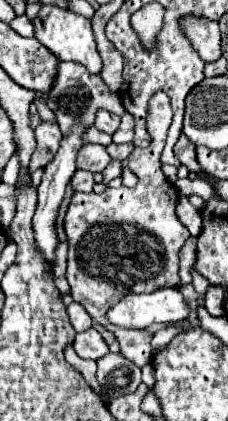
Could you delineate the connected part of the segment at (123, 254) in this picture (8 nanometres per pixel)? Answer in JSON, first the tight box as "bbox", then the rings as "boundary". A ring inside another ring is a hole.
{"bbox":[64,92,190,368],"boundary":[[[156,92],[150,98],[148,104],[148,116],[146,116],[146,130],[150,134],[150,146],[148,148],[134,148],[128,157],[128,167],[138,176],[138,184],[134,188],[106,188],[102,194],[90,192],[90,194],[74,194],[68,214],[64,218],[64,228],[68,234],[70,250],[68,250],[68,270],[66,278],[70,284],[70,294],[74,302],[82,304],[86,312],[92,316],[92,320],[112,334],[116,334],[116,340],[120,344],[120,352],[138,364],[140,368],[151,361],[151,346],[146,346],[152,340],[152,332],[146,330],[124,330],[108,322],[106,312],[126,294],[140,294],[140,292],[152,292],[152,288],[170,288],[180,284],[178,276],[178,252],[182,244],[188,240],[190,232],[188,228],[178,220],[174,208],[178,202],[178,190],[174,184],[166,180],[166,176],[160,172],[160,152],[166,142],[166,132],[172,122],[172,108],[170,98],[166,92]]]}

